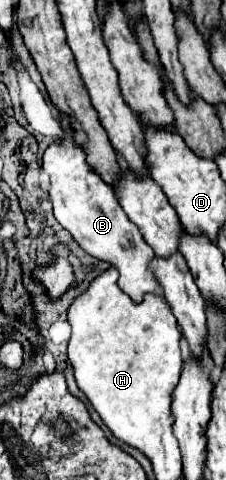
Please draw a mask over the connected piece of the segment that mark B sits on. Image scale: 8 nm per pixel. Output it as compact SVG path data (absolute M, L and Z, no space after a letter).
M59 113L59 117L63 137L47 145L41 159L41 169L51 179L49 201L53 205L53 215L71 233L71 237L79 243L83 251L87 251L95 259L107 261L117 267L119 287L123 287L123 291L131 299L135 299L135 303L139 303L145 293L153 293L159 289L159 283L147 267L153 259L153 251L145 243L139 227L135 227L135 223L127 219L111 187L103 183L103 179L93 171L89 163L85 163L85 151L73 141L75 131L71 129L69 117L65 113Z

